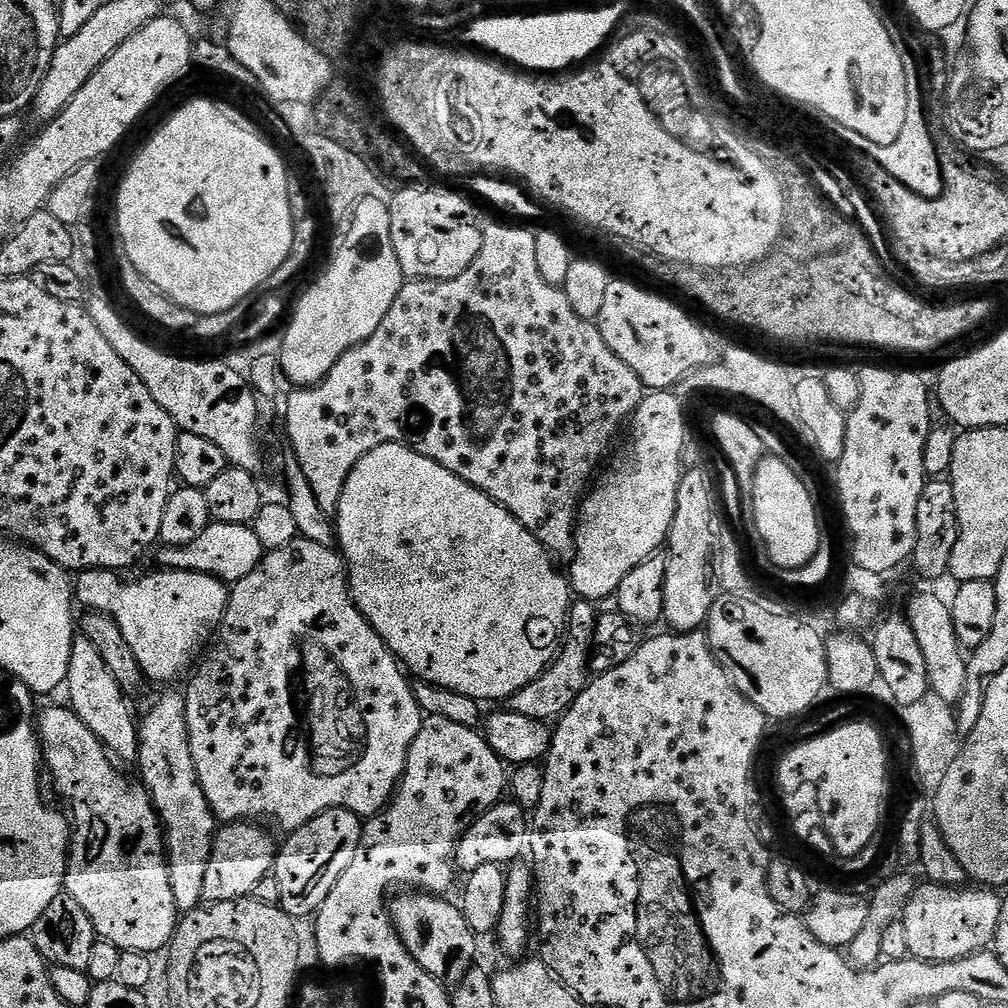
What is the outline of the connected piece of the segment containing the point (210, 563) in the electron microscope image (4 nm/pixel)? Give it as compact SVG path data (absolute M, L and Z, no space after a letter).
M209 523L206 530L202 530L202 534L198 534L198 538L194 538L194 542L190 542L181 548L163 549L160 560L165 569L173 572L197 572L198 574L206 574L207 576L215 576L218 580L223 580L225 585L231 586L236 584L242 578L246 578L246 574L250 574L264 559L266 553L262 542L258 542L258 534L254 534L254 530L247 524L217 524Z

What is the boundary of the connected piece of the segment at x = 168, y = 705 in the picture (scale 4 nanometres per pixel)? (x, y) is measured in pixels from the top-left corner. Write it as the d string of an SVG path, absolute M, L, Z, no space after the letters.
M178 691L168 692L156 700L156 705L149 710L138 724L140 730L140 768L139 779L148 790L160 816L160 823L164 830L164 842L168 853L168 869L170 870L170 888L174 890L174 902L177 913L193 912L201 907L204 895L202 886L206 886L206 866L210 866L210 854L212 844L216 841L218 821L212 812L211 806L206 802L206 794L200 785L200 779L194 766L194 758L190 754L190 742L188 741L188 727L186 726L186 710L184 709L184 697Z

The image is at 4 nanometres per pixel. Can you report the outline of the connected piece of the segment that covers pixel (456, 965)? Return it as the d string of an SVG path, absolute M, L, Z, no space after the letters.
M408 890L397 896L400 897L397 900L393 899L390 904L392 923L396 925L400 941L404 943L414 962L418 962L418 966L422 966L426 974L430 974L445 986L460 984L462 978L466 978L466 974L473 971L475 964L472 963L476 960L476 943L478 943L478 937L470 930L463 911L457 905L455 908L450 901L444 900L448 898L441 898L439 895L429 894L423 890Z

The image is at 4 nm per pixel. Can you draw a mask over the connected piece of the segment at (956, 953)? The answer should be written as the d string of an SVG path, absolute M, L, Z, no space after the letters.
M924 882L912 893L904 907L902 921L906 926L910 953L917 960L950 962L983 952L996 939L1000 921L1001 897L987 886L944 888Z

